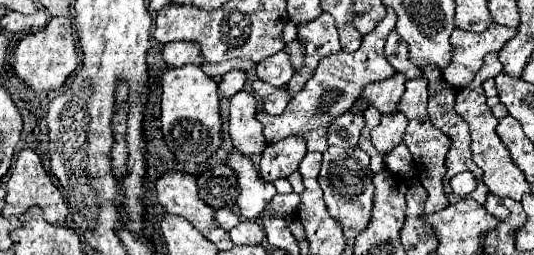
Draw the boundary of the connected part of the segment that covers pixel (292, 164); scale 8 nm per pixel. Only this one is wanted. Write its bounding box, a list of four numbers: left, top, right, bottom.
[259,135,307,181]

